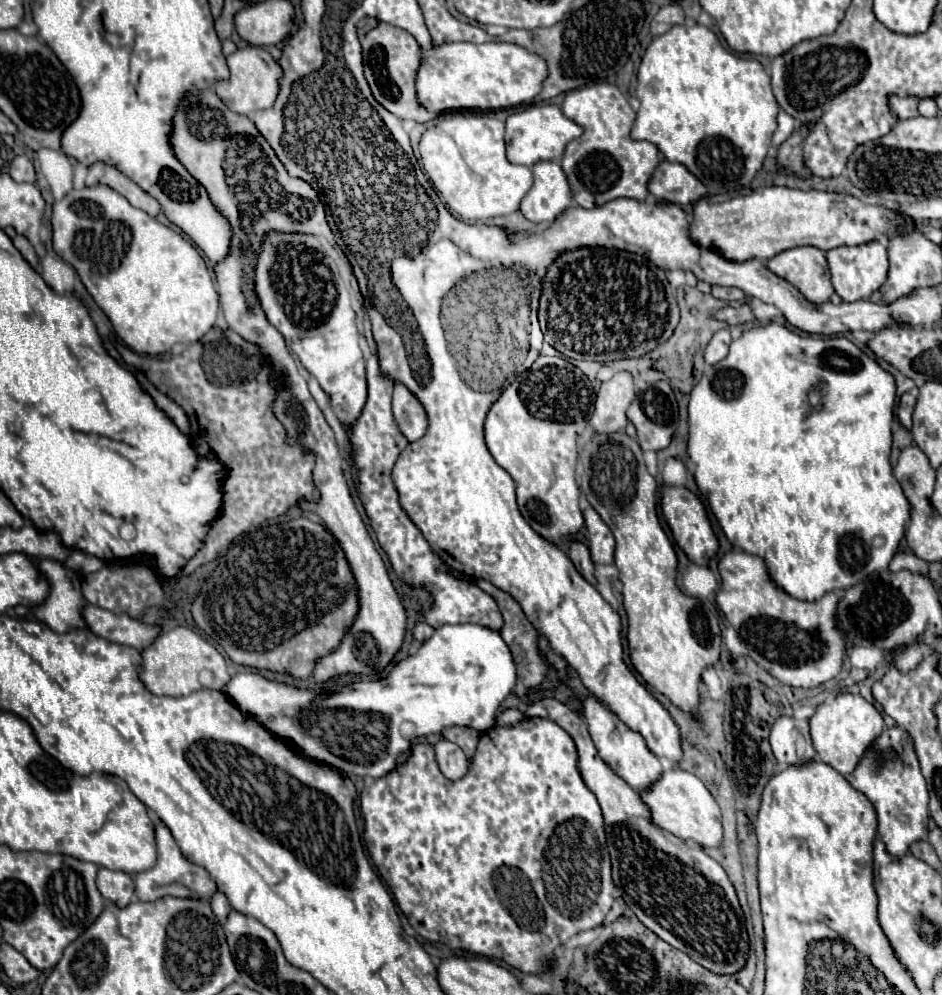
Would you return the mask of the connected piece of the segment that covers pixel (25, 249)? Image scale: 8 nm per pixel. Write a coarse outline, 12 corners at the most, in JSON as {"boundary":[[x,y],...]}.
{"boundary":[[15,236],[13,244],[23,258],[39,268],[35,248],[25,240],[25,236]]}

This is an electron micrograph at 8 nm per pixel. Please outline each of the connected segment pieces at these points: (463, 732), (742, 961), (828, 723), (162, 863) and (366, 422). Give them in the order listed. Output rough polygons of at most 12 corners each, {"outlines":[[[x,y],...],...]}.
{"outlines":[[[461,726],[443,728],[443,738],[473,760],[481,732]],[[545,698],[597,796],[619,896],[673,948],[737,974],[737,892],[703,850],[653,824],[585,720]],[[855,694],[809,720],[817,758],[849,776],[885,730]],[[155,824],[157,864],[135,874],[144,902],[211,900],[205,868],[189,862],[169,828]],[[367,360],[353,426],[359,496],[395,572],[435,594],[427,624],[503,626],[495,600],[439,572],[391,470],[407,446],[393,382]]]}

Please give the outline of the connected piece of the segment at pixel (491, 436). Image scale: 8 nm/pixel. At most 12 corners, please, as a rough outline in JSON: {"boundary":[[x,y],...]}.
{"boundary":[[539,356],[485,420],[523,518],[583,526],[575,466],[593,386]]}

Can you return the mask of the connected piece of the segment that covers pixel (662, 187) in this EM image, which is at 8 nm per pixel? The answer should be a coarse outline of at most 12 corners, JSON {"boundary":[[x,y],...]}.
{"boundary":[[683,164],[657,170],[649,192],[671,204],[691,204],[707,188]]}

